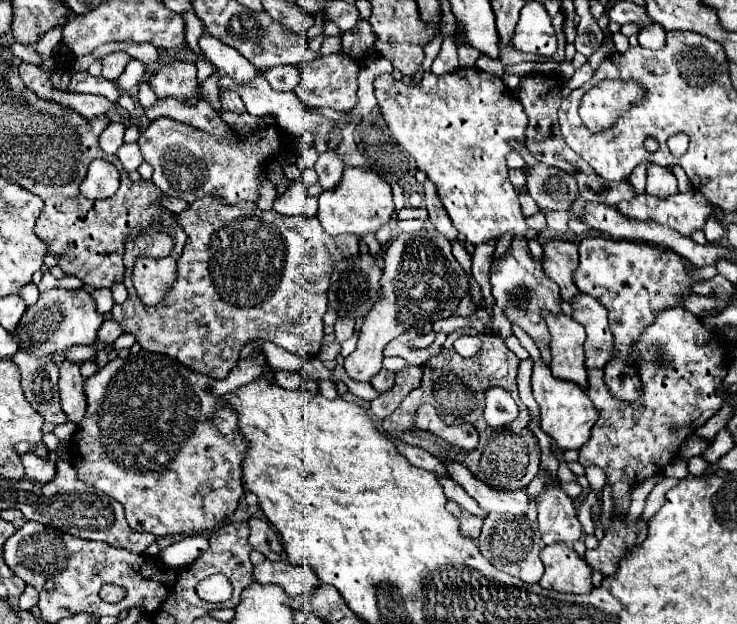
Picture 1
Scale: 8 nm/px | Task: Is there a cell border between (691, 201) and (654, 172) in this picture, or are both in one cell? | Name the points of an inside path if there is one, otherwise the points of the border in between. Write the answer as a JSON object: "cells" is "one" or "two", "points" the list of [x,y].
{"cells":"two","points":[[645,192],[648,196],[653,196],[657,199],[662,200],[671,198],[673,195],[680,193]]}

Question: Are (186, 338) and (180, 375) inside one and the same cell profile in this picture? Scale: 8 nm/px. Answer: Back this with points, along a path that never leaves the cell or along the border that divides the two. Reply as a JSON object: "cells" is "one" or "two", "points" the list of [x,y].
{"cells":"two","points":[[142,350],[168,355],[185,365],[187,369],[218,380],[225,379],[240,359]]}

